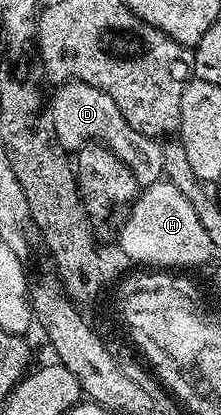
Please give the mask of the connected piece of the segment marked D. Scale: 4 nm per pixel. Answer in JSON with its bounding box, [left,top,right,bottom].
[51,81,165,186]

